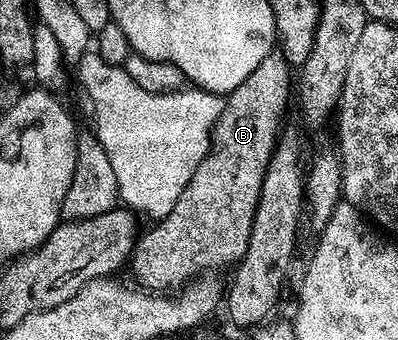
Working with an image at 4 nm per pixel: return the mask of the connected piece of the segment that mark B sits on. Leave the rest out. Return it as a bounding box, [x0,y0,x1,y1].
[130,50,293,294]

